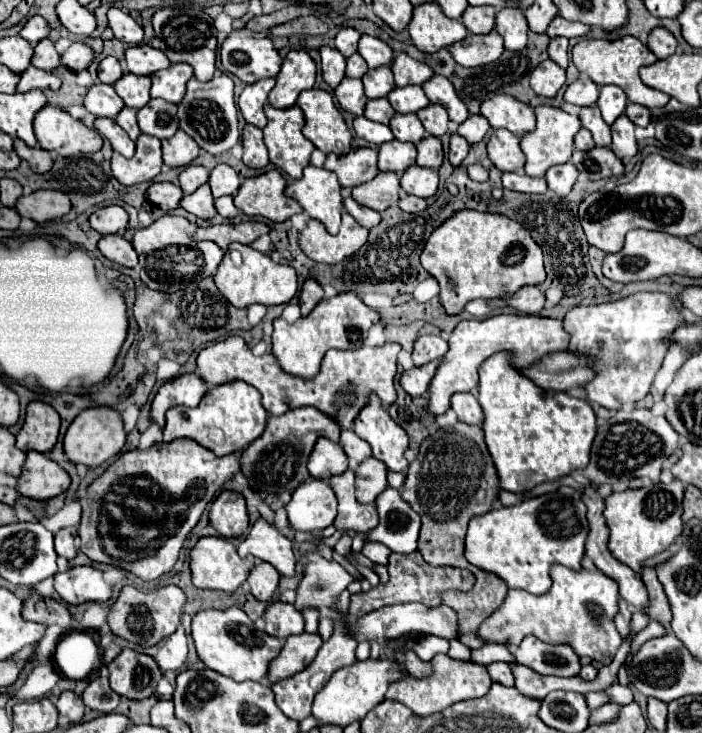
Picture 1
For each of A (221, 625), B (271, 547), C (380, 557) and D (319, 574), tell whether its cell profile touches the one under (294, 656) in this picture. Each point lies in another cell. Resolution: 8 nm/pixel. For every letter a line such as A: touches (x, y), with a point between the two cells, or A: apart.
A: touches (272, 660)
B: apart
C: apart
D: apart

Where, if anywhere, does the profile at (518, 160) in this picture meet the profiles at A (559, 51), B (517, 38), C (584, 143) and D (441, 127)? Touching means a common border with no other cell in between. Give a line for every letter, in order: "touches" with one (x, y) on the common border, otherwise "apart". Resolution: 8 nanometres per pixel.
A: apart
B: apart
C: apart
D: apart

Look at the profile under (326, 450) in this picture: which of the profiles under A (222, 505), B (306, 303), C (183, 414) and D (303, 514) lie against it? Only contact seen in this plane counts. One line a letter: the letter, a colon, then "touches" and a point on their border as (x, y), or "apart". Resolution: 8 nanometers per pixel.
A: apart
B: apart
C: apart
D: touches (320, 478)

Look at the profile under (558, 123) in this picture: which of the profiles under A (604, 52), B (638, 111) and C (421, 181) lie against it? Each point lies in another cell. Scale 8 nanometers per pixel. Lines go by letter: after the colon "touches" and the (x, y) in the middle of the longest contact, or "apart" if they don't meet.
A: apart
B: apart
C: apart

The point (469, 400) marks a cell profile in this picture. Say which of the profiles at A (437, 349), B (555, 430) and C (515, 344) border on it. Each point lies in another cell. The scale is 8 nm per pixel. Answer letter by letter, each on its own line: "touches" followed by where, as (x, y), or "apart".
A: apart
B: touches (480, 407)
C: touches (458, 392)

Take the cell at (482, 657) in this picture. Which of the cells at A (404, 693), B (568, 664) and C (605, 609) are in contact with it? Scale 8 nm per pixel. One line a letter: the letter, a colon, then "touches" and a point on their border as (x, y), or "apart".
A: touches (478, 662)
B: touches (515, 657)
C: touches (498, 644)

